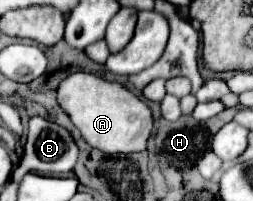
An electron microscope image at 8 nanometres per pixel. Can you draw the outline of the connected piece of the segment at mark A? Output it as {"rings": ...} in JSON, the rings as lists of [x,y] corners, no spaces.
{"rings":[[[75,72],[59,82],[57,102],[91,148],[97,148],[105,154],[129,154],[145,150],[153,128],[151,110],[125,86],[107,82],[101,76],[89,72]]]}

